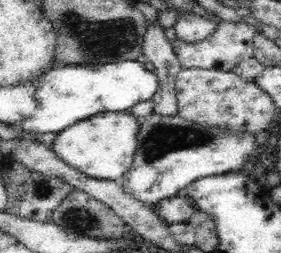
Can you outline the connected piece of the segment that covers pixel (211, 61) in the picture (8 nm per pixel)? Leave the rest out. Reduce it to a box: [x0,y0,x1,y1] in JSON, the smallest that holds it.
[172,22,256,72]

